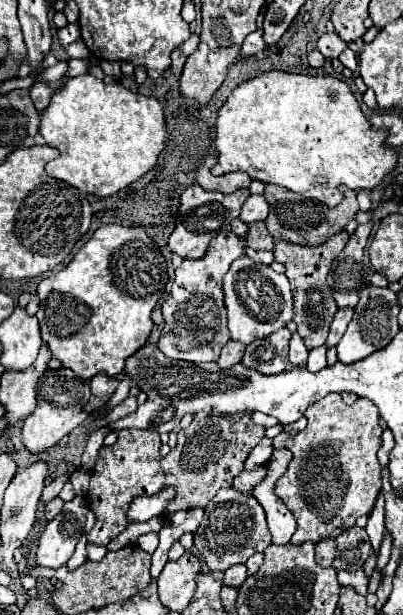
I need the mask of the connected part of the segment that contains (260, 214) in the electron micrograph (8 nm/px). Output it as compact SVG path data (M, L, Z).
M251 195L241 209L241 221L243 223L255 223L255 221L265 221L269 215L269 205L263 199L263 195Z

